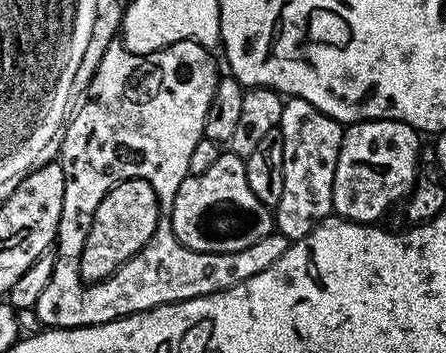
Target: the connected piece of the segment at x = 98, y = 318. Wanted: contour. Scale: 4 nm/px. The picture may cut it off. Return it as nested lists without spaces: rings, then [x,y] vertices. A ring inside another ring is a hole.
[[[193,40],[177,41],[148,55],[129,52],[119,41],[111,42],[104,49],[104,56],[101,57],[91,84],[86,89],[87,100],[78,104],[61,135],[65,197],[61,201],[55,268],[49,285],[45,285],[45,293],[37,297],[37,305],[34,307],[44,328],[96,327],[166,303],[180,303],[218,291],[228,291],[233,285],[269,269],[269,265],[273,265],[285,253],[289,241],[278,229],[273,229],[269,237],[261,237],[257,245],[249,245],[249,249],[237,249],[233,253],[221,254],[205,254],[203,251],[191,250],[173,233],[170,216],[173,201],[177,197],[181,181],[188,176],[189,156],[193,154],[197,141],[204,139],[205,113],[209,113],[209,101],[213,101],[213,93],[221,78],[213,56],[215,55],[210,50]],[[132,178],[143,178],[156,191],[160,214],[156,230],[147,244],[112,276],[98,283],[86,284],[79,278],[78,263],[96,207],[110,189]]]

